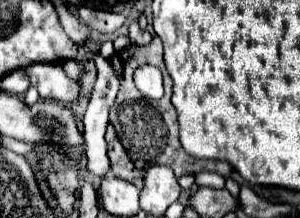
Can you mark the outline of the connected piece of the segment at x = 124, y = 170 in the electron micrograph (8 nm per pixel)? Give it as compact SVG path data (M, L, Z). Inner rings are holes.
M111 123L107 125L105 139L107 139L107 145L109 145L109 161L111 161L111 171L115 173L115 177L125 179L125 181L133 183L135 187L143 189L143 171L139 171L139 169L131 163L129 155L125 153L123 145L119 143L117 133L115 133L115 127L113 127Z

